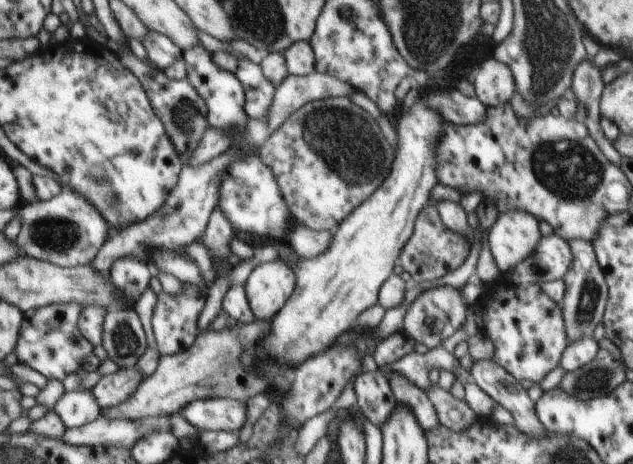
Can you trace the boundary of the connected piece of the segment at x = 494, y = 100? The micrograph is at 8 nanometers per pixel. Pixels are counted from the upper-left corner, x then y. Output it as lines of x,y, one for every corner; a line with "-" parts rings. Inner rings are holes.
493,57
478,63
473,84
476,96
486,107
499,106
509,101
516,90
511,68

